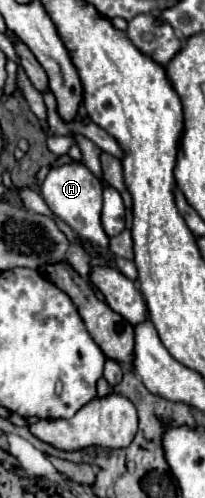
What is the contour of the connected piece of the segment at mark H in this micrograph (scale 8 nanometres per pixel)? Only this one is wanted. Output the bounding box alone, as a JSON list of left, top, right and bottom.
[42,163,108,247]

